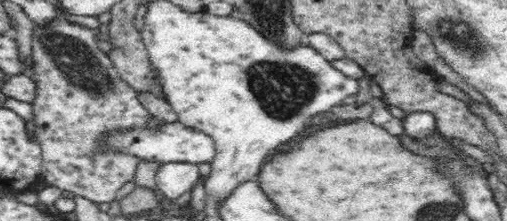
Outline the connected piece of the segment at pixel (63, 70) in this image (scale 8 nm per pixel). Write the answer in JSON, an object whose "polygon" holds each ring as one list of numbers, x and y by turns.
{"polygon":[[61,16,51,26,34,29,33,57,38,67,31,76,37,83,38,91,31,105,35,111,32,123,40,149,40,178,69,195,77,195,97,204,110,203,126,183,134,182,138,164,142,161,139,155,117,147,111,138,130,130,146,129,146,125,156,118,146,107,142,107,138,91,122,80,110,57,98,48,95,38,97,29,68,23]]}

